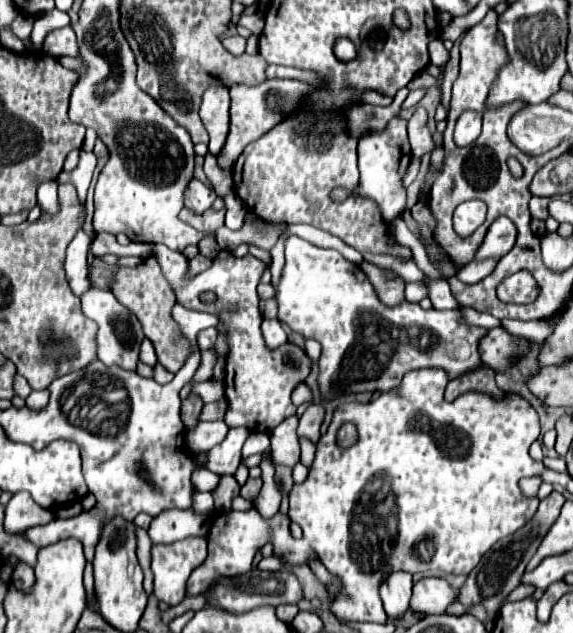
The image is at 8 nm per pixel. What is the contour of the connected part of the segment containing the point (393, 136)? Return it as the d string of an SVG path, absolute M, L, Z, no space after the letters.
M398 117L390 121L390 127L382 131L382 135L366 135L358 143L358 169L360 169L360 183L358 195L374 199L386 223L392 223L406 211L406 189L402 187L402 177L410 163L410 145L406 135L406 119Z

